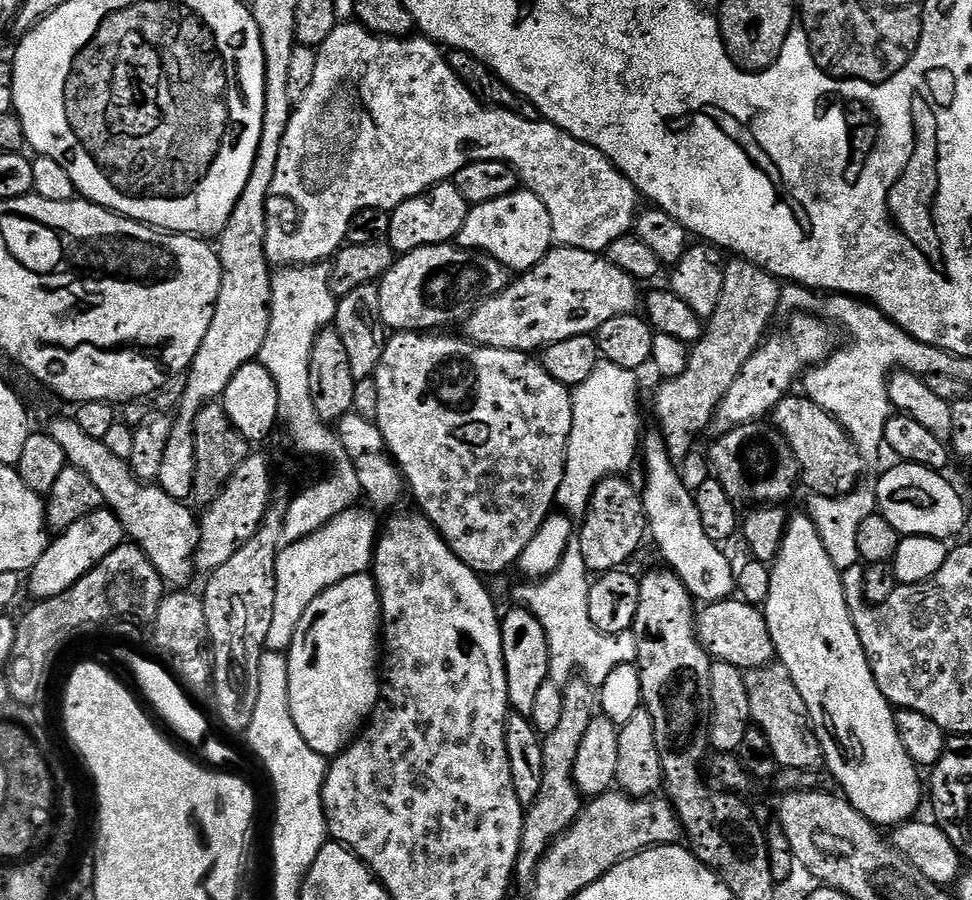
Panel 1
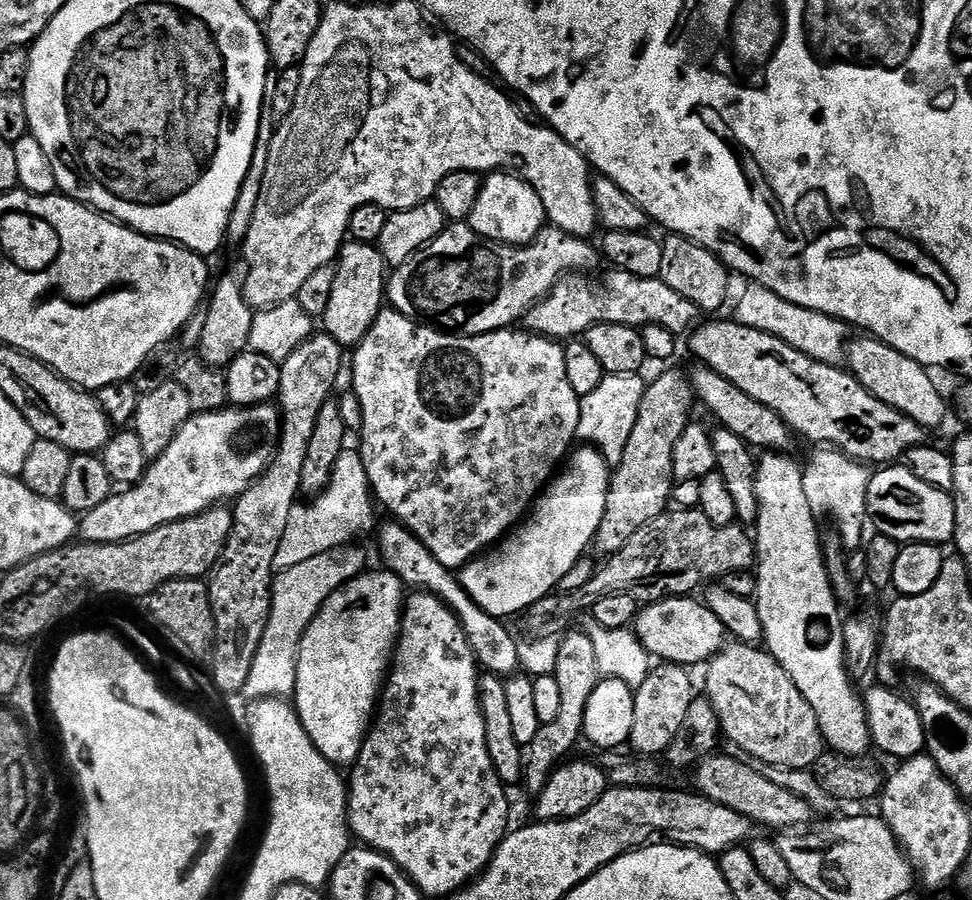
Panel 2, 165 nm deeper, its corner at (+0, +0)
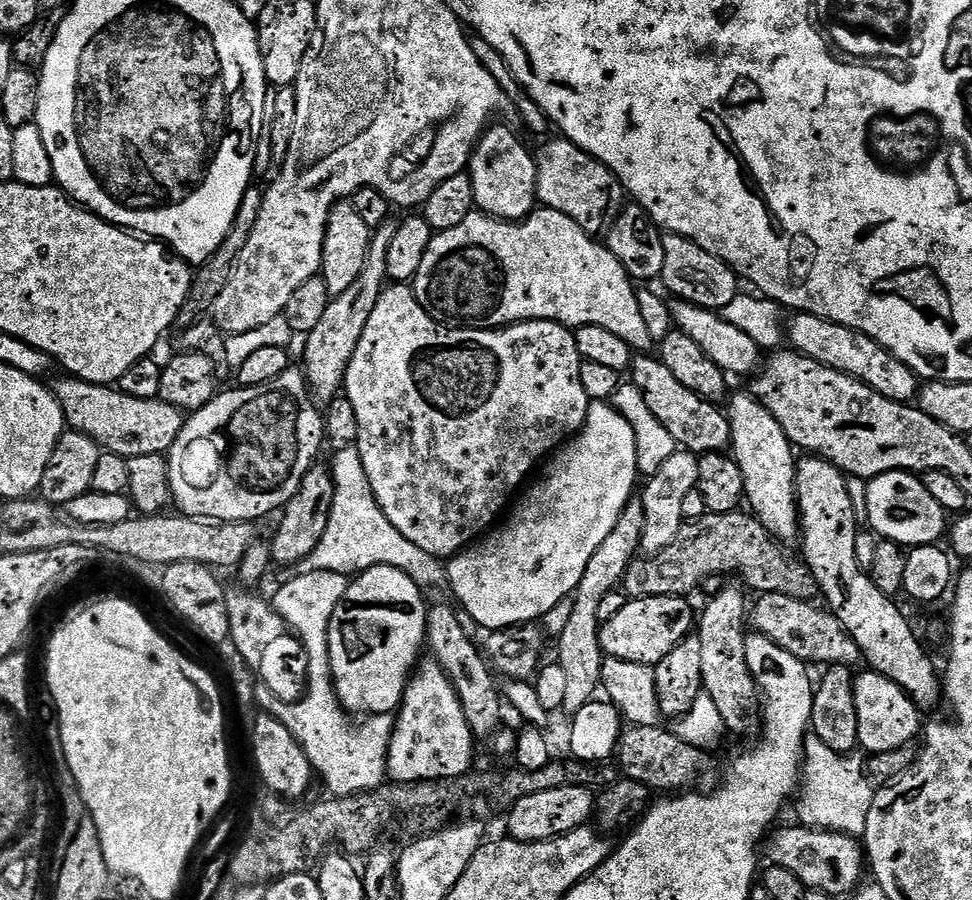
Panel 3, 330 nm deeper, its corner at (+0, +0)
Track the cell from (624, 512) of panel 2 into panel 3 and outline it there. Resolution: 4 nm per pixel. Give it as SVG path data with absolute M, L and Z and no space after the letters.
M643 499L629 500L618 522L614 522L614 530L606 534L606 542L602 542L602 546L594 550L594 555L586 565L586 574L582 574L582 582L578 582L574 593L576 598L574 610L570 614L566 630L562 630L562 634L558 637L557 644L560 645L556 648L555 656L566 674L566 702L563 706L565 713L573 714L582 710L588 703L595 701L601 691L600 679L606 657L600 645L602 622L598 618L598 606L602 606L602 598L606 598L606 594L617 591L626 570L632 561L637 559L642 542L642 526L645 522Z

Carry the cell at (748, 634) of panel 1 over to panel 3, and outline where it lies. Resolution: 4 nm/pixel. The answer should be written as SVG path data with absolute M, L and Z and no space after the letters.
M641 596L629 599L628 604L622 606L622 610L618 610L618 614L614 614L614 618L605 620L600 625L600 645L605 657L613 656L622 658L626 662L638 662L653 666L662 662L662 658L666 658L666 654L670 654L670 650L674 650L674 646L678 646L678 642L693 635L694 612L692 616L692 608L687 604L688 602L682 596Z

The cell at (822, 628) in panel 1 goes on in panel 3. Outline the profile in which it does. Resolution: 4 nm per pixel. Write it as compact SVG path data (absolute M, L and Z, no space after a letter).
M744 392L727 401L726 415L732 431L730 452L742 470L747 507L769 536L775 536L781 542L795 536L797 539L801 535L800 509L796 503L797 453L782 426L778 426L778 418L774 418L774 414L770 414L755 396Z

